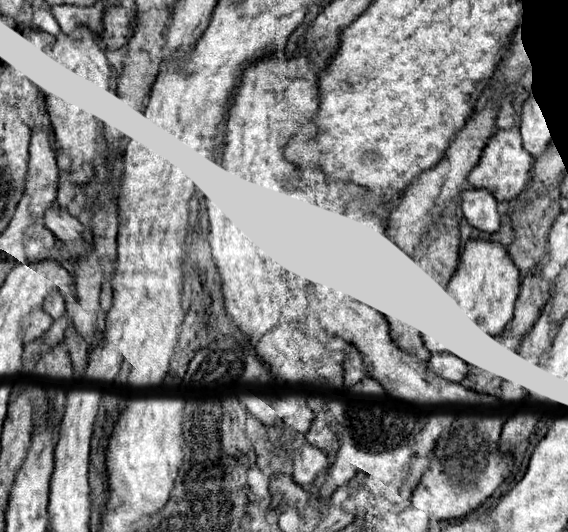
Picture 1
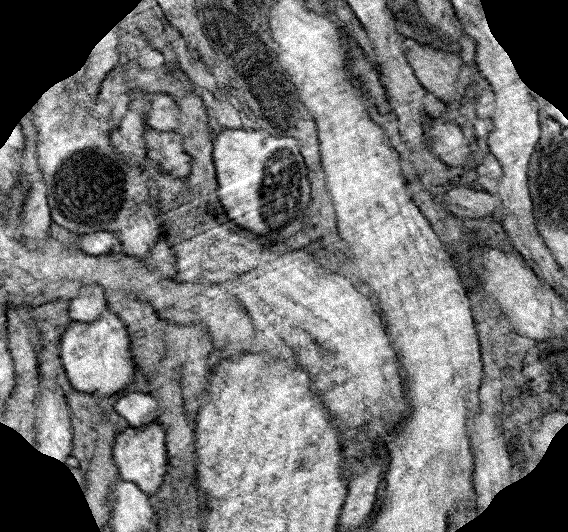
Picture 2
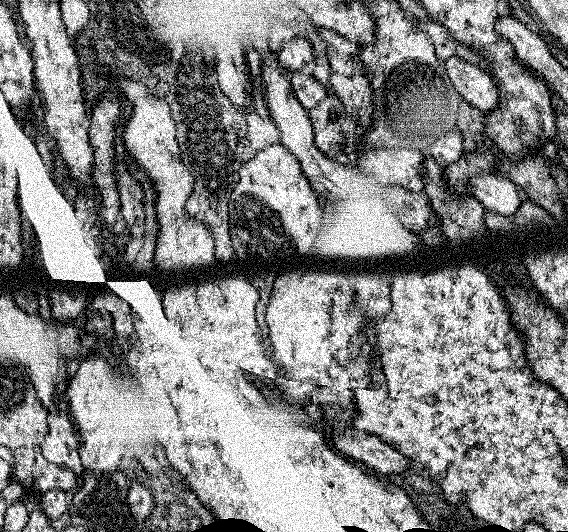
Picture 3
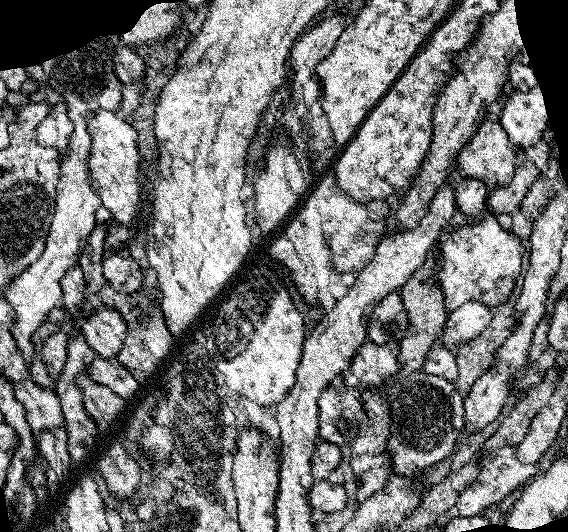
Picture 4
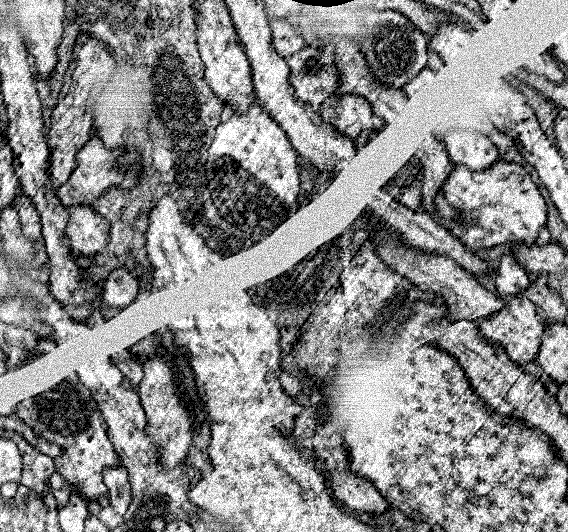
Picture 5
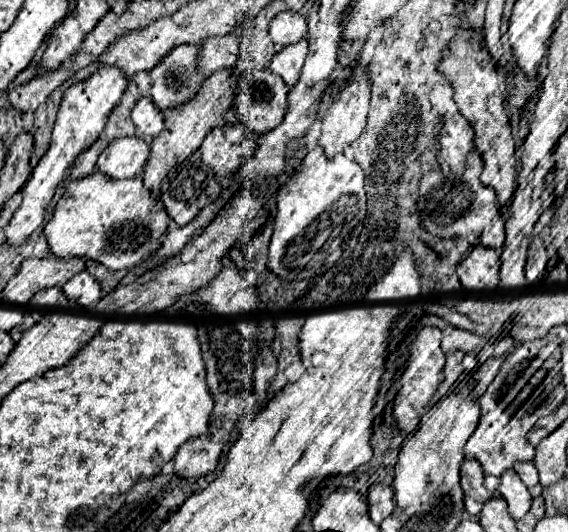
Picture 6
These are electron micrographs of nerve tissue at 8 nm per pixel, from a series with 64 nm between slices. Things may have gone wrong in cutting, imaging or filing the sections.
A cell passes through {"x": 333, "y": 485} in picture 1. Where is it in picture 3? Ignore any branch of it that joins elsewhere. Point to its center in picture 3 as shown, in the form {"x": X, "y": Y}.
{"x": 355, "y": 93}

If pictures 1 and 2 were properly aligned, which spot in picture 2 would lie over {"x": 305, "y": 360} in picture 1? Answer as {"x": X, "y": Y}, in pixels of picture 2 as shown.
{"x": 211, "y": 248}

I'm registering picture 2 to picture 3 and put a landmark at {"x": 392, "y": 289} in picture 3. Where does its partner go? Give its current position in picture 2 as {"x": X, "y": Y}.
{"x": 261, "y": 362}

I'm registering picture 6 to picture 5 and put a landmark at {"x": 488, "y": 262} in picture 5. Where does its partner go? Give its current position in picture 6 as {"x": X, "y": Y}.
{"x": 103, "y": 279}

